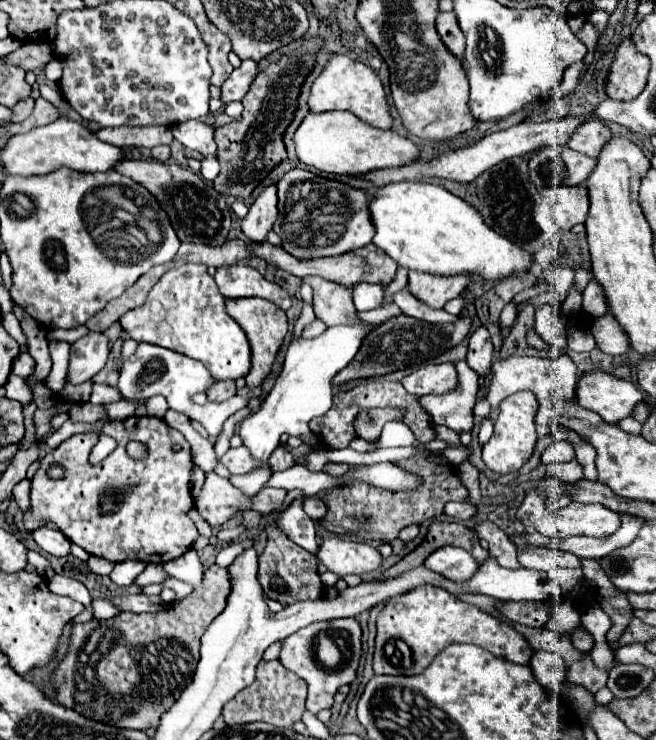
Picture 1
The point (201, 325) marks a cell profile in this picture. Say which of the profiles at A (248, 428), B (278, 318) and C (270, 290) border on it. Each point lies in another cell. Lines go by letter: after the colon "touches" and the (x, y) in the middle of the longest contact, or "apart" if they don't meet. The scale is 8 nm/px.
A: apart
B: touches (245, 335)
C: touches (217, 288)

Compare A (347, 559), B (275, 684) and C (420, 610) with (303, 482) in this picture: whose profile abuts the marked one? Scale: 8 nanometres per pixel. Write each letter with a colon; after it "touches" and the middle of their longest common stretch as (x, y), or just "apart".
A: apart
B: apart
C: apart

